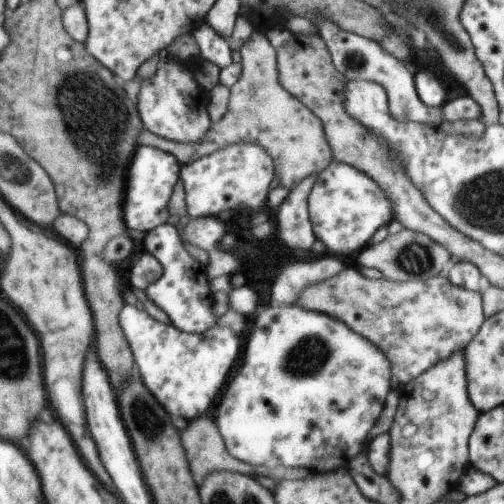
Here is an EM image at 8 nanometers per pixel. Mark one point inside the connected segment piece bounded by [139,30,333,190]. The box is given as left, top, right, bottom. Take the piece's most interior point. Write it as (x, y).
(259, 110)

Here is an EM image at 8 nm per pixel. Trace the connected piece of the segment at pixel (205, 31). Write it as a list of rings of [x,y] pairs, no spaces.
[[[205,22],[192,31],[191,35],[197,43],[200,59],[208,60],[222,69],[231,64],[231,56],[225,39],[219,36]]]

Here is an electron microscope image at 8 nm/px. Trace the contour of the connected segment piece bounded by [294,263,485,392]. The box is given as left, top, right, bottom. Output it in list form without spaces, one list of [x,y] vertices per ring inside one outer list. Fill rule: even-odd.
[[[347,263],[338,275],[304,288],[300,294],[295,305],[339,319],[382,350],[390,361],[396,392],[431,366],[465,348],[485,320],[480,293],[455,286],[439,275],[428,281],[375,280],[363,277],[355,264]]]

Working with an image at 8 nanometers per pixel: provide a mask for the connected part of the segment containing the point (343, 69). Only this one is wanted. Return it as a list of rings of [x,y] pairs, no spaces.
[[[319,13],[312,18],[312,23],[315,25],[316,32],[324,40],[333,66],[339,74],[342,74],[347,81],[355,79],[375,81],[385,88],[389,102],[389,113],[395,121],[421,123],[422,125],[431,124],[436,127],[443,122],[440,120],[440,108],[425,106],[419,100],[414,89],[413,72],[392,54],[385,52],[375,41],[345,32]]]

